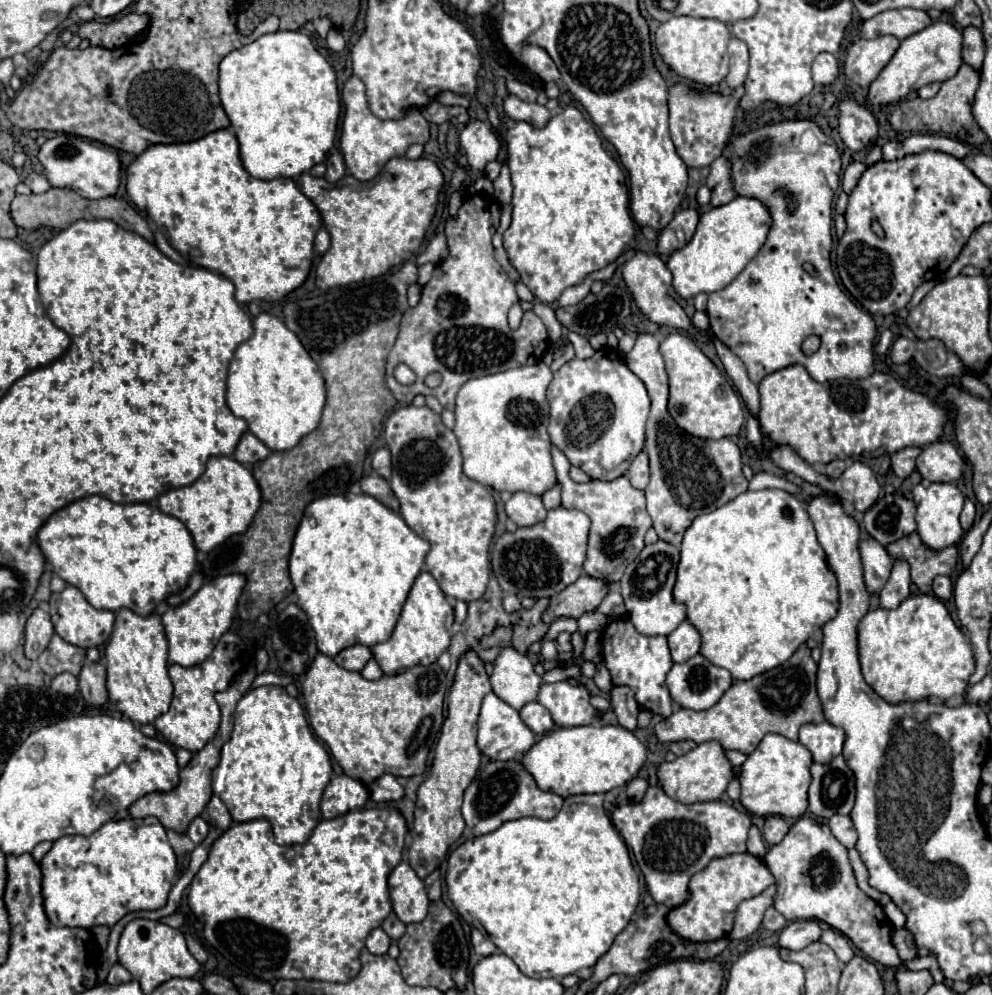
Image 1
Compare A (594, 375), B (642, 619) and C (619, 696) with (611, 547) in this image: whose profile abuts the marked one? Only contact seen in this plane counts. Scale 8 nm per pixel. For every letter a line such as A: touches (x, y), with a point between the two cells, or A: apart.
A: touches (562, 452)
B: touches (629, 562)
C: apart

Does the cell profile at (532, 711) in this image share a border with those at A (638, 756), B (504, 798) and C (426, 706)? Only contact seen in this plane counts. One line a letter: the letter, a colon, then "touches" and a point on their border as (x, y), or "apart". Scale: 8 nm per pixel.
A: touches (547, 732)
B: apart
C: apart

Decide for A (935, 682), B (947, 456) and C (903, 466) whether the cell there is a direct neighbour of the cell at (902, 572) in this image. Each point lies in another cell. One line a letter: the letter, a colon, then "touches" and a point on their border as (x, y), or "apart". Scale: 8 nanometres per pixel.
A: touches (897, 606)
B: apart
C: apart

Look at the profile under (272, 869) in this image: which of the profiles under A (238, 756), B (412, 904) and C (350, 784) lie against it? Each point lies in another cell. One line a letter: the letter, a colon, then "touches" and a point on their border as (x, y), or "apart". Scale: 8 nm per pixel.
A: touches (273, 831)
B: touches (387, 883)
C: touches (341, 814)

